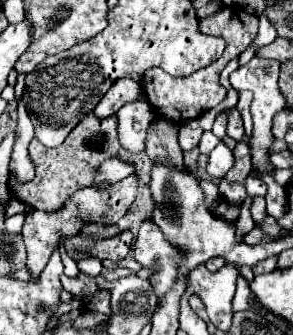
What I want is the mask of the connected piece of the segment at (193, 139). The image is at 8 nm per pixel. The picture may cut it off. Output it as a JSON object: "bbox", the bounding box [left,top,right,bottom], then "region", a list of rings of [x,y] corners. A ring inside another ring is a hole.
{"bbox":[178,120,203,152],"region":[[[189,120],[180,123],[178,133],[178,143],[183,152],[189,151],[198,146],[203,130],[198,124],[198,120]]]}

